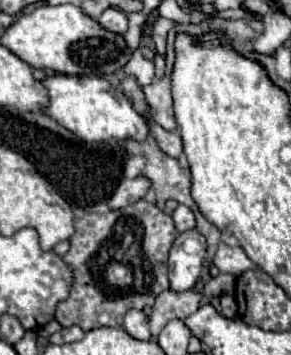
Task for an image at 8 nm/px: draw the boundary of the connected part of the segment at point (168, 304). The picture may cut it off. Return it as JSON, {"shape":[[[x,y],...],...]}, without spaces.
{"shape":[[[164,290],[158,298],[156,304],[152,308],[152,316],[150,316],[150,332],[156,338],[160,334],[160,330],[174,318],[184,320],[186,316],[194,314],[200,306],[200,294],[188,290],[188,292],[172,292],[172,290]]]}

